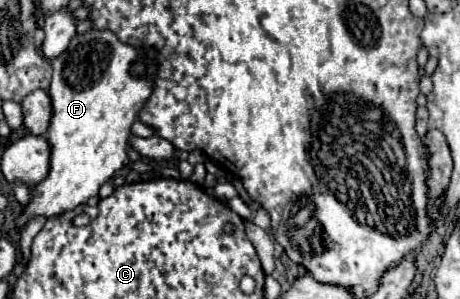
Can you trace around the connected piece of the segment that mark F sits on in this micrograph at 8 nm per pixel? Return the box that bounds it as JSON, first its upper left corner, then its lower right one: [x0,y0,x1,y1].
[16,29,158,225]

